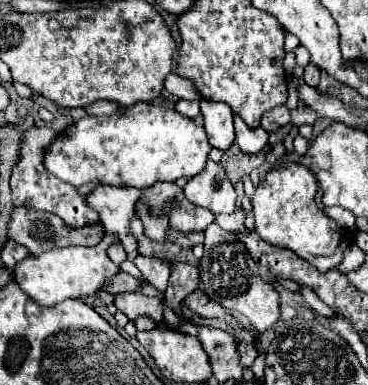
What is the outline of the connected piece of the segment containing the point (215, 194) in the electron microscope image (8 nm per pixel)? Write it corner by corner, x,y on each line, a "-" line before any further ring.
207,160
203,172
189,178
183,190
193,204
209,208
215,214
235,212
235,188
231,186
223,166
217,162

